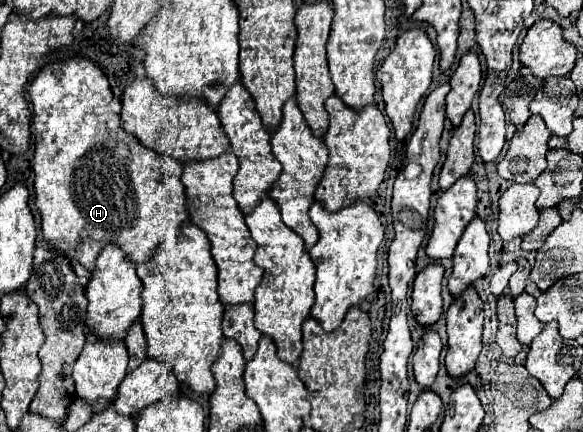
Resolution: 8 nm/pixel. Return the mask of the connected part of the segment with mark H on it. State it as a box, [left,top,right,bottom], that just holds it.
[29,56,189,272]

